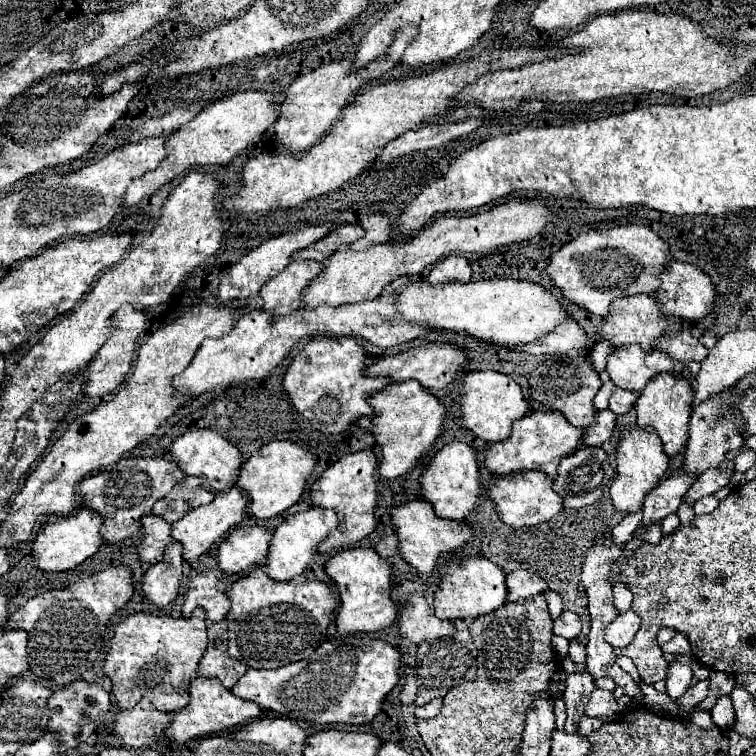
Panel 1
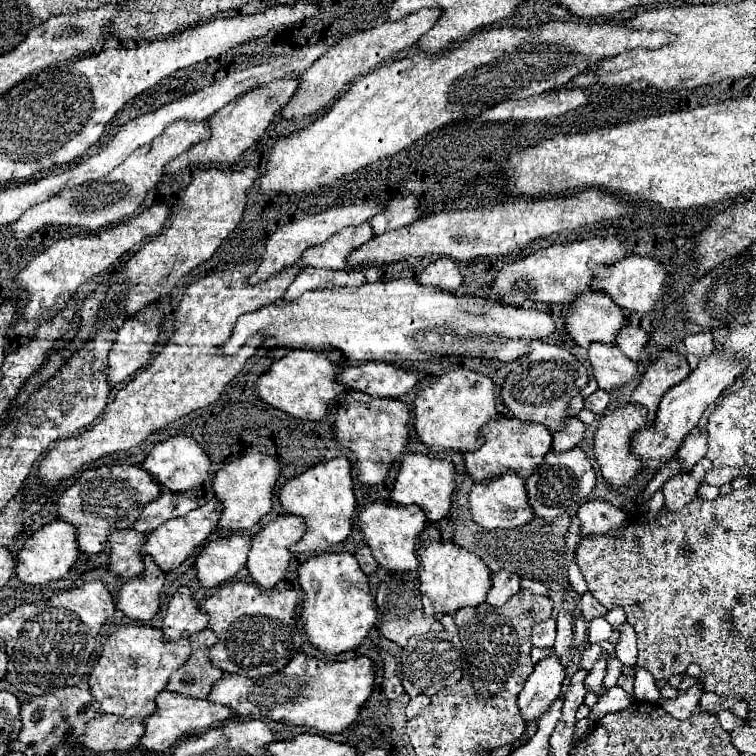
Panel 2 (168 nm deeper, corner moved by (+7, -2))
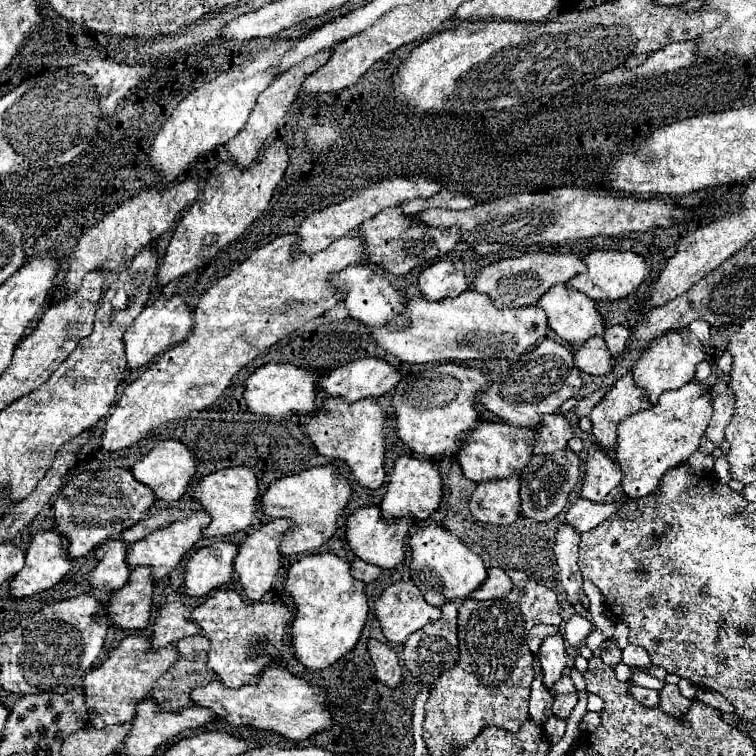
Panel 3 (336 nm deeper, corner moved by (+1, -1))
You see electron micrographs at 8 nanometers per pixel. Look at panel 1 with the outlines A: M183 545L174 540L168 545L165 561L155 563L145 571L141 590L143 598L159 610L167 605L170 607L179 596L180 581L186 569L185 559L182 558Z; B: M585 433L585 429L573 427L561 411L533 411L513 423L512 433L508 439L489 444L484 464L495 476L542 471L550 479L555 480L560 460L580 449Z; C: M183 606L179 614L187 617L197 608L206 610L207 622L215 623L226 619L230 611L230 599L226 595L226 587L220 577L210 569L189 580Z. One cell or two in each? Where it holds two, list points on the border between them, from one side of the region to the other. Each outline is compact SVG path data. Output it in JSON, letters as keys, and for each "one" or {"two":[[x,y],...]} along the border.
{"A":"one","B":"one","C":"one"}

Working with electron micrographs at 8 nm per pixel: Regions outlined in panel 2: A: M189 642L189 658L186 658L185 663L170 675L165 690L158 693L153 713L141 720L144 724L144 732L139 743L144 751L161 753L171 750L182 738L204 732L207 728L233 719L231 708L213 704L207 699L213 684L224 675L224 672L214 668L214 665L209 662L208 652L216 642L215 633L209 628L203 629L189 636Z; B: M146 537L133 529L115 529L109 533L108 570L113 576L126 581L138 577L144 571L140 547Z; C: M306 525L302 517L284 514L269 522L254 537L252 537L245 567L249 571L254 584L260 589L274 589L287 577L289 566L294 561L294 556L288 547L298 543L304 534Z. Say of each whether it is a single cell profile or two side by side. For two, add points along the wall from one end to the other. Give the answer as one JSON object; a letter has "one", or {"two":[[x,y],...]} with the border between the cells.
{"A":{"two":[[165,690],[178,692],[181,695],[187,695],[194,699],[206,699]]},"B":"one","C":"one"}

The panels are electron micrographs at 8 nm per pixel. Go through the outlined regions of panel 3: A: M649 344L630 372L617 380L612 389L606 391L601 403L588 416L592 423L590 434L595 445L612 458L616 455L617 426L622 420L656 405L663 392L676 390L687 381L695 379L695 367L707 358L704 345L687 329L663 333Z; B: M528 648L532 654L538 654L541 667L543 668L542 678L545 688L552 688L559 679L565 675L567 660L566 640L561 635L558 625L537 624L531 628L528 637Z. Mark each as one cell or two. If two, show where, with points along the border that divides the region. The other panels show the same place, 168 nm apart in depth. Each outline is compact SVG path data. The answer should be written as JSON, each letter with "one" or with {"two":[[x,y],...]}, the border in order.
{"A":{"two":[[630,370],[634,384],[652,404]]},"B":{"two":[[559,633],[549,635],[540,644],[538,653]]}}

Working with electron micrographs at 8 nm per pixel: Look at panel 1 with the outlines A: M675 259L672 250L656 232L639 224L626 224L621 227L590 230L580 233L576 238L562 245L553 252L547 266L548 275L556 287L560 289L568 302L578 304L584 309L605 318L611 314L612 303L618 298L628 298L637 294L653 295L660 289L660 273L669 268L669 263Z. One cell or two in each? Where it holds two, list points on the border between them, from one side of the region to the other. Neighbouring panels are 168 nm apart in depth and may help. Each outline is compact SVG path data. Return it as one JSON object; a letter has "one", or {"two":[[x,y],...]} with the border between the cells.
{"A":"one"}

